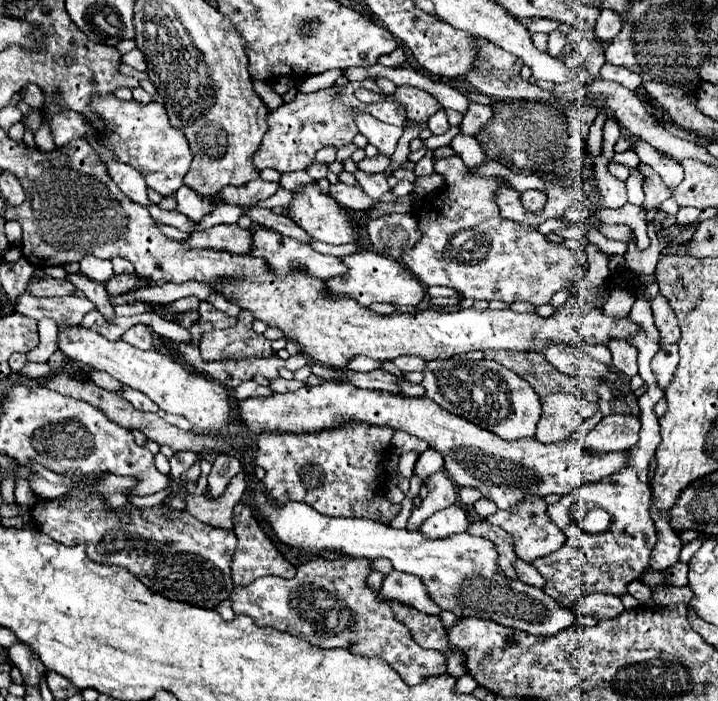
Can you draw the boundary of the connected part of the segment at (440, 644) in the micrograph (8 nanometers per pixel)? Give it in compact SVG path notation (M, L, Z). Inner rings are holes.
M389 600L391 610L395 612L395 620L405 622L413 640L421 648L431 648L447 654L447 636L445 636L445 626L439 620L439 616L429 616L423 614L399 600Z

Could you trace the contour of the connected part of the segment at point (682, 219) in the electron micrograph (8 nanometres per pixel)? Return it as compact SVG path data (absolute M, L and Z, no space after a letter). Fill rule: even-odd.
M679 208L679 212L677 212L677 222L675 222L675 226L687 226L687 224L695 222L699 214L701 214L701 212L699 212L697 208Z

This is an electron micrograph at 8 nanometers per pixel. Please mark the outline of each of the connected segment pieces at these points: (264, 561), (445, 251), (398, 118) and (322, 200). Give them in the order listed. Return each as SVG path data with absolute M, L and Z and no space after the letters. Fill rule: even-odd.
M239 502L233 508L233 532L239 538L239 544L237 544L233 562L231 562L231 576L233 576L233 582L237 586L251 584L255 578L269 576L269 574L281 576L281 578L293 578L295 576L295 566L283 558L283 554L277 550L273 540L261 530L261 526L253 514L253 508L247 502Z
M459 156L435 158L433 168L445 178L447 188L433 200L427 200L423 206L413 210L413 214L419 218L419 230L423 232L423 238L401 258L401 262L425 286L447 286L457 290L463 298L531 302L533 306L539 306L549 304L555 292L565 288L587 270L589 260L585 248L569 250L563 244L547 242L535 226L521 226L499 216L499 206L495 204L495 190L501 186L499 178L483 178L471 174Z
M367 78L367 80L361 80L361 82L347 82L345 86L331 86L331 88L325 88L325 90L317 90L313 94L299 92L293 102L283 104L281 108L269 112L269 116L267 116L269 130L263 136L261 148L253 156L255 168L257 170L273 168L281 174L293 172L293 170L305 170L313 162L317 150L321 150L325 146L341 148L341 146L345 146L353 140L353 136L357 134L357 126L353 124L353 112L371 114L373 118L387 122L387 124L403 124L405 122L405 116L407 116L405 108L397 100L385 98L385 100L371 104L371 106L359 102L353 96L353 92L361 86L367 88L367 90L373 90L377 94L383 94L381 88L377 86L375 78Z
M315 184L293 190L293 202L287 206L289 218L307 230L315 240L327 244L357 242L351 220L339 204L323 194Z

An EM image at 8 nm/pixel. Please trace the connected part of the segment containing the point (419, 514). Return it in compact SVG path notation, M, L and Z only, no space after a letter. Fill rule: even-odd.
M435 472L435 476L431 476L431 480L427 480L425 486L427 486L429 494L421 502L421 506L411 512L407 530L419 530L419 526L431 514L455 504L455 500L457 500L457 486L453 484L453 480L449 480L449 476L445 472Z

